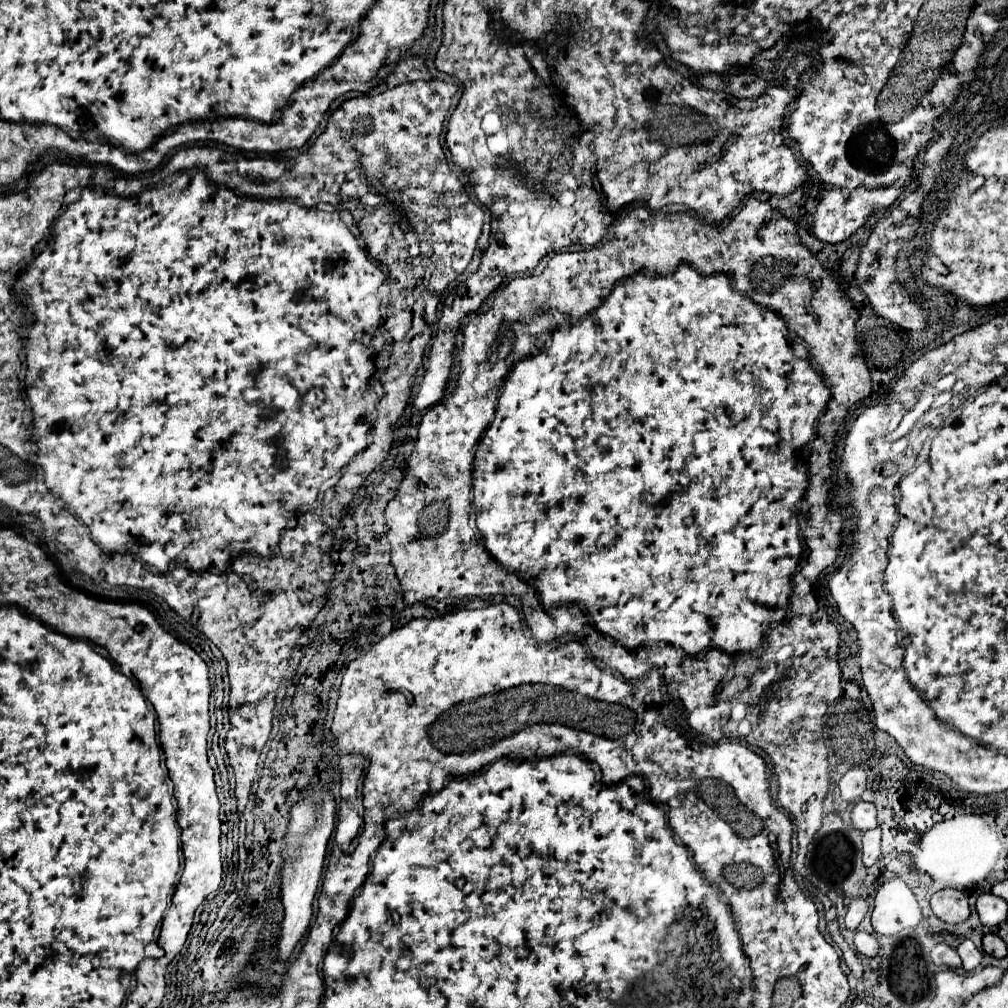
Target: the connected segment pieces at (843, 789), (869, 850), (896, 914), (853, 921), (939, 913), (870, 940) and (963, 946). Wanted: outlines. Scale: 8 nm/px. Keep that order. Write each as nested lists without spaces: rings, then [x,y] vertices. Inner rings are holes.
[[[854,767],[848,773],[844,773],[840,783],[838,783],[838,789],[840,789],[840,797],[848,803],[854,803],[856,799],[860,799],[860,795],[866,791],[866,773],[864,773],[864,769]]]
[[[880,827],[864,833],[862,843],[864,843],[864,865],[872,867],[880,857]]]
[[[892,879],[878,887],[874,897],[872,927],[878,935],[896,935],[922,921],[918,901],[902,879]]]
[[[854,899],[854,901],[848,905],[848,911],[846,911],[846,915],[844,915],[844,925],[846,925],[846,929],[856,931],[858,925],[860,925],[860,921],[864,919],[866,911],[868,911],[866,901],[864,901],[864,899]]]
[[[942,889],[932,895],[930,907],[934,915],[946,923],[962,923],[970,915],[968,899],[958,889]]]
[[[858,931],[856,937],[854,937],[854,947],[866,955],[866,957],[876,957],[878,955],[878,941],[872,933],[866,933],[866,931]]]
[[[964,939],[960,945],[958,945],[958,955],[962,959],[962,967],[966,971],[972,971],[980,965],[982,961],[982,953],[976,949],[976,945],[970,941],[970,939]]]

